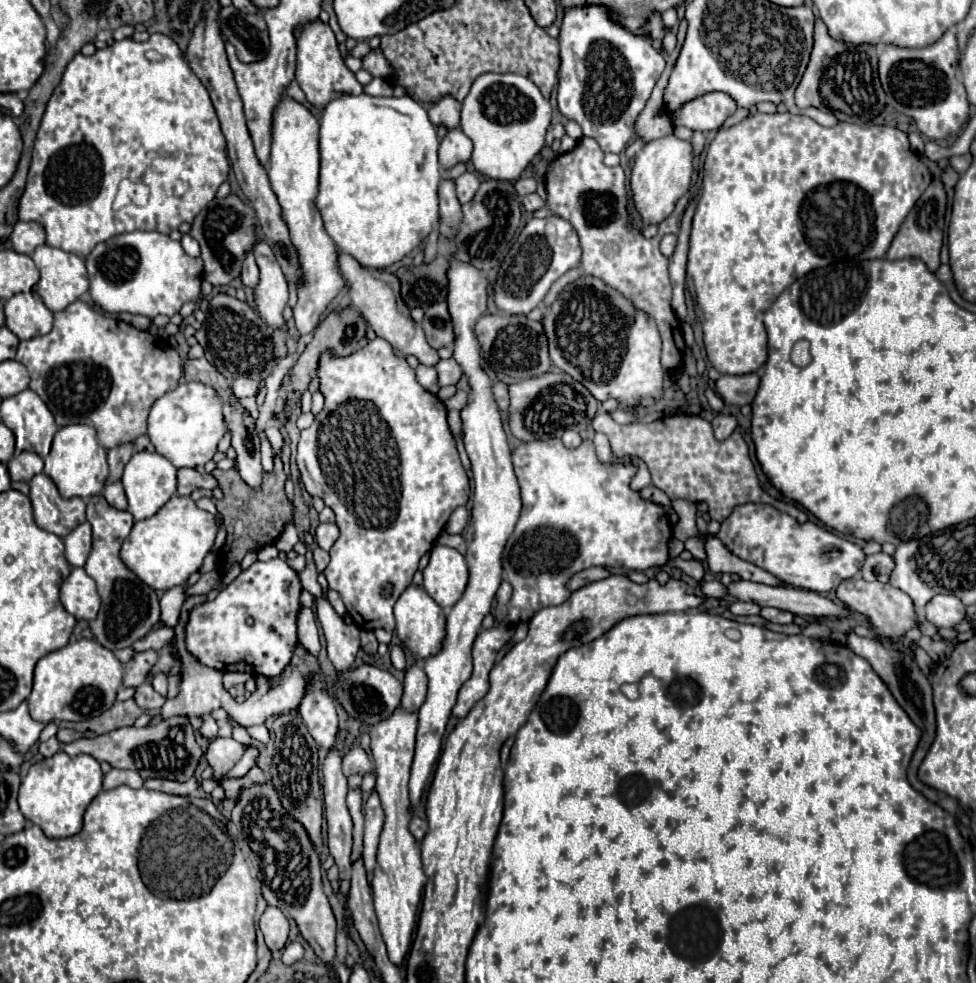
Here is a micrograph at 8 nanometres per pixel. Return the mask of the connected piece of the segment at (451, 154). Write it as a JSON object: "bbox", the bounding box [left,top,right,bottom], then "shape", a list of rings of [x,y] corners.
{"bbox":[438,128,472,170],"shape":[[[460,128],[448,130],[448,134],[440,142],[440,150],[438,150],[440,166],[444,170],[450,170],[452,166],[456,166],[460,162],[468,162],[470,154],[472,154],[472,142],[468,140],[468,136],[464,136],[464,132]]]}

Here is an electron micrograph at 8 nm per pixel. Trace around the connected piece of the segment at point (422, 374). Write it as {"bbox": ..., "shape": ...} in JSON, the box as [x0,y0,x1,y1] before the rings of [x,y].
{"bbox":[416,364,438,394],"shape":[[[420,364],[416,368],[416,378],[418,378],[420,386],[424,386],[428,392],[432,392],[432,394],[438,392],[438,386],[436,386],[436,368]]]}

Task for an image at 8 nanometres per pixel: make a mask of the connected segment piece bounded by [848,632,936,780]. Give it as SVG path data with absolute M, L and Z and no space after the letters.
M854 632L848 634L848 648L872 666L872 670L884 680L884 684L888 686L888 690L892 692L896 702L906 710L910 720L924 732L922 738L920 738L920 744L918 744L918 748L912 756L912 762L910 762L910 778L914 780L916 778L916 768L924 760L924 756L926 756L926 752L928 752L928 748L934 740L934 734L936 734L936 716L934 716L934 706L932 706L930 682L920 672L914 656L908 650L892 650L892 648L886 648L882 642L874 640L874 638L862 638L862 636L856 636Z

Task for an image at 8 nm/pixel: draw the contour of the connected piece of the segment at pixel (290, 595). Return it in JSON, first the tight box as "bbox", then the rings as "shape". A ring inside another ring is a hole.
{"bbox":[186,560,302,678],"shape":[[[256,560],[212,602],[196,606],[190,612],[186,646],[202,664],[220,672],[250,672],[268,678],[280,676],[290,664],[298,644],[296,620],[302,610],[300,592],[300,578],[284,560]],[[248,616],[254,618],[252,626],[246,622]]]}

